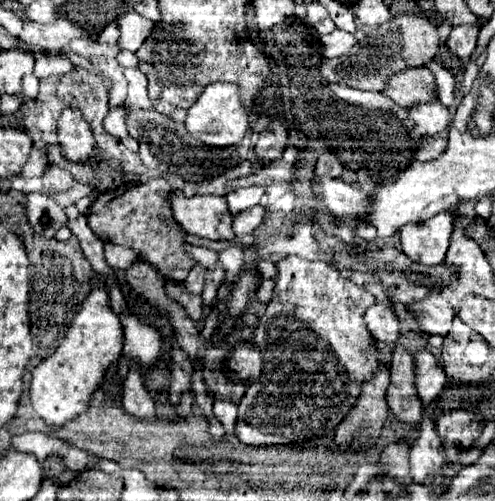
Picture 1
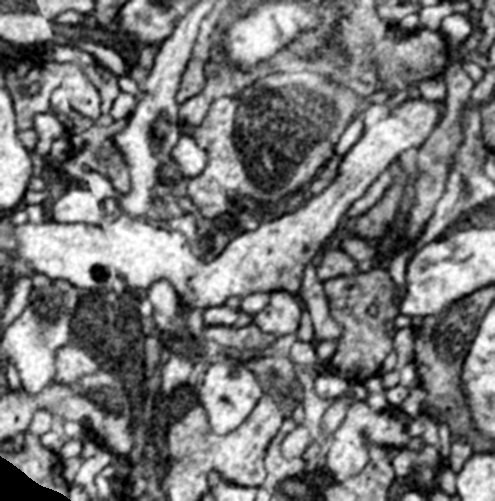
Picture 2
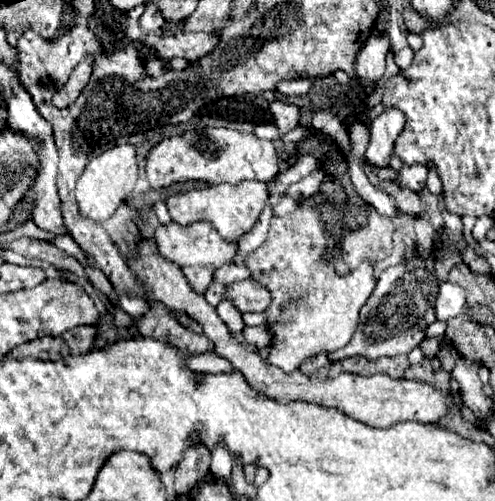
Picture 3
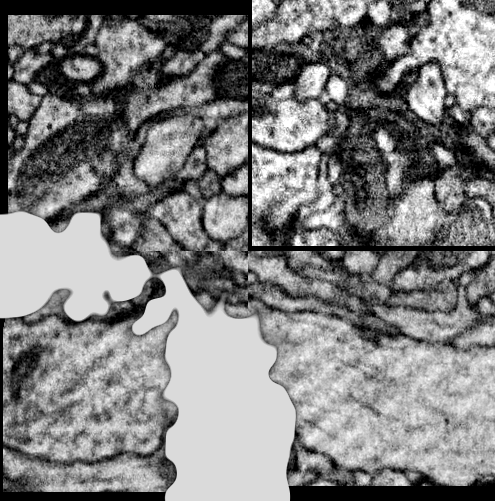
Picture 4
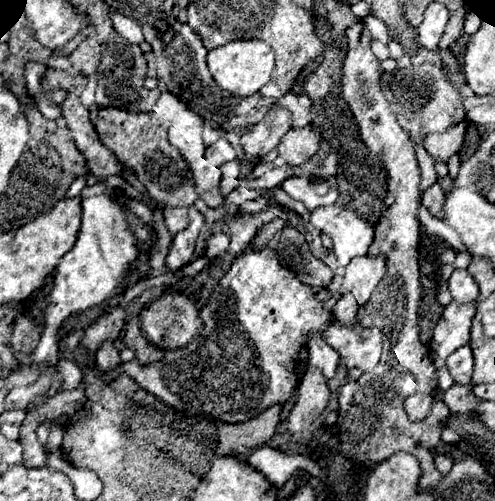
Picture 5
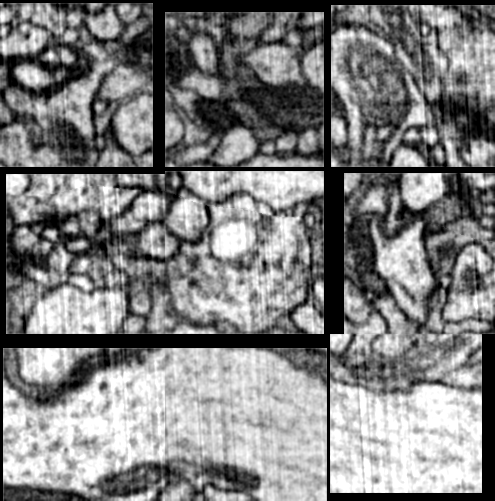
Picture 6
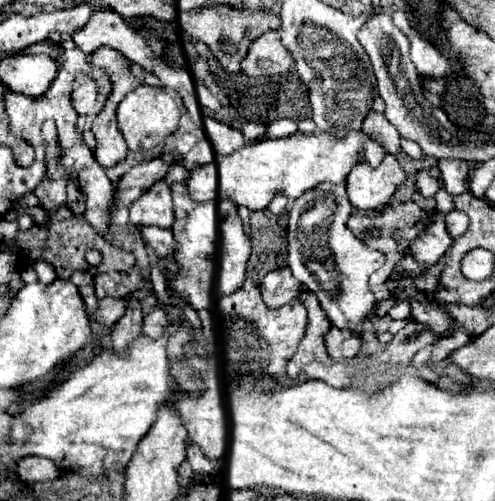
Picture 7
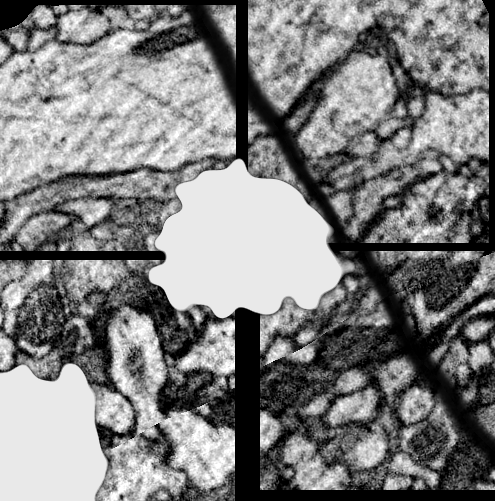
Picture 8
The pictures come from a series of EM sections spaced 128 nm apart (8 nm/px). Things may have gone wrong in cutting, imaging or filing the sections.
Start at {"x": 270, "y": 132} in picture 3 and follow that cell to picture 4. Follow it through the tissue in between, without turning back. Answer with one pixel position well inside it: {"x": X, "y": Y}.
{"x": 285, "y": 90}

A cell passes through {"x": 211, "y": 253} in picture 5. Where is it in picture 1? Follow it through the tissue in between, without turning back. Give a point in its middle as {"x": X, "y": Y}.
{"x": 266, "y": 270}

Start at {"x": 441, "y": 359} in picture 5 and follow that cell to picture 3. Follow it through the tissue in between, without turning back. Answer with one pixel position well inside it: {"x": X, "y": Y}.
{"x": 394, "y": 321}

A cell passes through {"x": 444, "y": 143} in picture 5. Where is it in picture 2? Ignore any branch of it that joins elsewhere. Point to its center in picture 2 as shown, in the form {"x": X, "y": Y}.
{"x": 72, "y": 362}

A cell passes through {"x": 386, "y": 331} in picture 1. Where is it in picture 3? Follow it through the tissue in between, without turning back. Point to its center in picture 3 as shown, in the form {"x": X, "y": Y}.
{"x": 250, "y": 296}

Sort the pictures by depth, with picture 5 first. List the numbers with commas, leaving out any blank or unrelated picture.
5, 1, 2, 7, 6, 8, 4, 3

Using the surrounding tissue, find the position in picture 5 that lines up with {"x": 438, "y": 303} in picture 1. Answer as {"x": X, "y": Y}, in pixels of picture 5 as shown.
{"x": 374, "y": 349}

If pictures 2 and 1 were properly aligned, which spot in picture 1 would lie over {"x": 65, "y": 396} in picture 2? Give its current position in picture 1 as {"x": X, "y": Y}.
{"x": 370, "y": 55}

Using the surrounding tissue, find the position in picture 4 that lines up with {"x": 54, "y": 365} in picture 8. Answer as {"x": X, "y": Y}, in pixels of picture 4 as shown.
{"x": 472, "y": 185}

